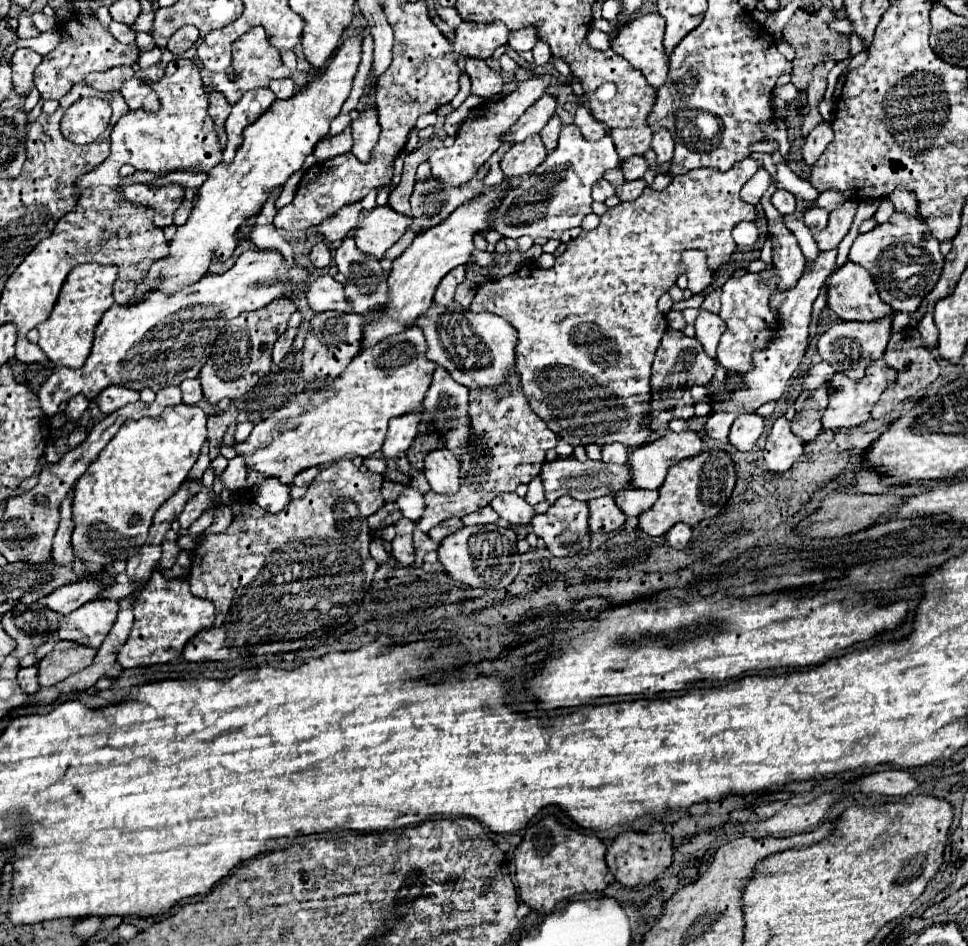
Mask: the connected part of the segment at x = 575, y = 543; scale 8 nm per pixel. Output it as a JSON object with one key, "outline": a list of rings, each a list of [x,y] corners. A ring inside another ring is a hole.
{"outline":[[[560,498],[548,508],[548,512],[536,514],[530,524],[534,534],[544,540],[552,556],[570,558],[590,548],[588,518],[588,502]]]}

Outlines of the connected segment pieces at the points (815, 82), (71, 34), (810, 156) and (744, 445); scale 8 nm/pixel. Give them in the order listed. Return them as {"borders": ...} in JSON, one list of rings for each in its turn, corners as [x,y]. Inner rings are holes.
{"borders":[[[[824,58],[824,60],[820,60],[820,62],[816,64],[816,68],[814,68],[814,72],[812,72],[810,86],[808,86],[808,90],[806,90],[810,108],[816,108],[816,106],[820,104],[820,100],[822,100],[822,96],[824,96],[824,90],[826,90],[826,76],[828,76],[828,72],[832,70],[834,62],[836,62],[834,58]]],[[[76,14],[72,16],[70,20],[62,22],[58,26],[58,32],[60,32],[60,44],[42,58],[40,66],[36,68],[34,72],[34,86],[38,88],[40,92],[40,98],[44,100],[60,100],[62,96],[66,96],[70,92],[70,88],[80,80],[80,78],[86,78],[90,72],[104,72],[104,70],[110,70],[110,68],[116,68],[116,66],[134,66],[138,62],[138,54],[140,54],[140,48],[134,44],[120,44],[108,28],[104,28],[96,14]]],[[[820,122],[806,138],[804,142],[804,148],[802,148],[802,156],[804,156],[804,162],[808,166],[812,166],[820,156],[822,152],[826,150],[826,146],[834,140],[834,132],[832,132],[832,126],[828,122]]],[[[742,414],[734,420],[728,442],[740,452],[748,452],[754,448],[762,430],[764,430],[764,418],[760,418],[758,414]]]]}

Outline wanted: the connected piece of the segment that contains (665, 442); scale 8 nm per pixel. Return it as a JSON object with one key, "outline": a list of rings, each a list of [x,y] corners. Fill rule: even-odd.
{"outline":[[[666,430],[660,438],[654,442],[634,448],[628,452],[628,466],[630,466],[630,486],[628,488],[644,488],[644,490],[658,490],[670,470],[670,466],[678,464],[684,458],[696,456],[702,450],[702,440],[696,432],[684,430],[684,432],[672,432]]]}

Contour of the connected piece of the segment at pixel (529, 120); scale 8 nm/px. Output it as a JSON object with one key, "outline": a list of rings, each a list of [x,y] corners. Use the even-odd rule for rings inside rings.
{"outline":[[[552,96],[542,98],[530,110],[526,110],[522,118],[518,118],[518,122],[510,128],[510,132],[502,140],[516,144],[526,140],[530,134],[538,134],[546,126],[546,122],[554,116],[554,108],[556,108],[556,100]]]}

